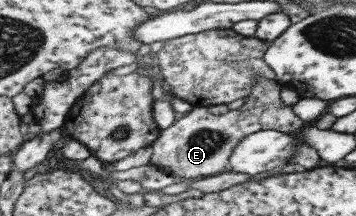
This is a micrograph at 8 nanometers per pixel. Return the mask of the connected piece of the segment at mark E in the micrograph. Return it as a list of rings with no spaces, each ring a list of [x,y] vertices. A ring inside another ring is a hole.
[[[256,77],[244,104],[238,109],[220,115],[208,112],[207,107],[193,106],[170,127],[162,129],[160,137],[149,146],[152,149],[149,165],[170,175],[183,177],[184,181],[218,175],[227,169],[230,152],[238,141],[250,133],[260,130],[276,130],[285,134],[296,134],[306,125],[279,99],[280,86],[274,80]]]

